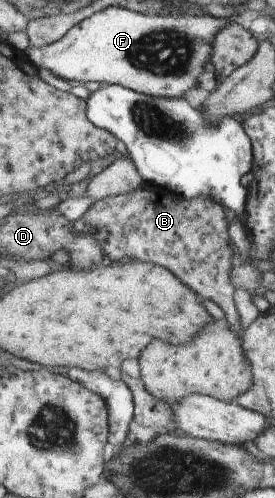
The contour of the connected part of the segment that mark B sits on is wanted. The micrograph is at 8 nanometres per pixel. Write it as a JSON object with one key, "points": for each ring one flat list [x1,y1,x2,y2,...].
{"points":[[144,182,128,194,97,200,86,212,86,216,82,216,82,220,95,228,95,232,89,235,98,240,107,258,120,263,151,262,173,271,182,282,197,291,198,295,212,300,221,307,227,322,234,327,240,338,244,338,246,329,242,328,240,312,234,298,237,287,233,282,233,271,237,269,239,261,237,252,232,252,235,246,231,246,233,242,228,236,228,220,226,220,226,210,222,208,222,204,216,204,212,198,207,197,188,200,168,188]]}

